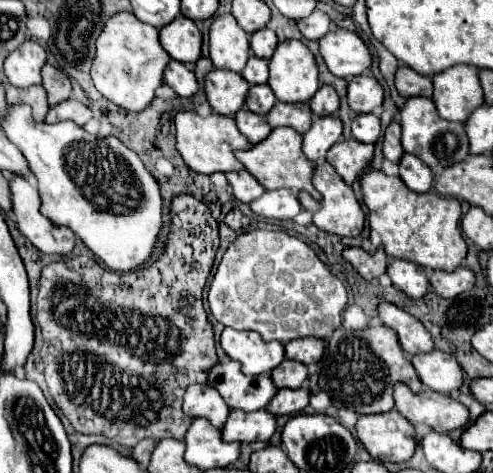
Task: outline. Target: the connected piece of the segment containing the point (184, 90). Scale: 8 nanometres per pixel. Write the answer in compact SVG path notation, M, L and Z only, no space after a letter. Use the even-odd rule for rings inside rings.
M172 60L168 64L168 70L164 70L164 82L182 98L190 98L198 92L198 80L194 76L194 70L178 60Z

